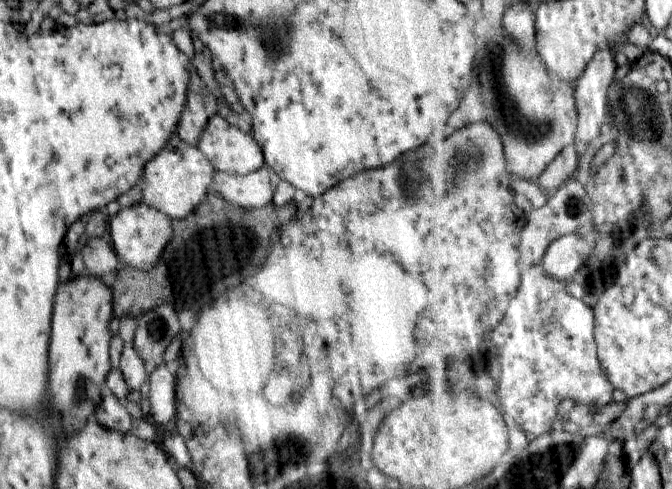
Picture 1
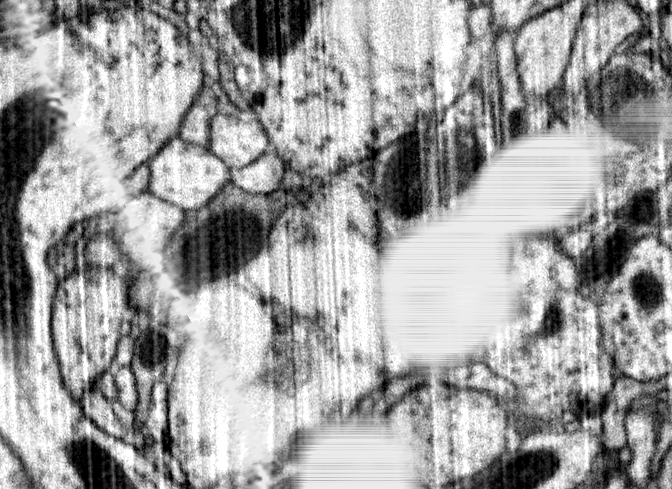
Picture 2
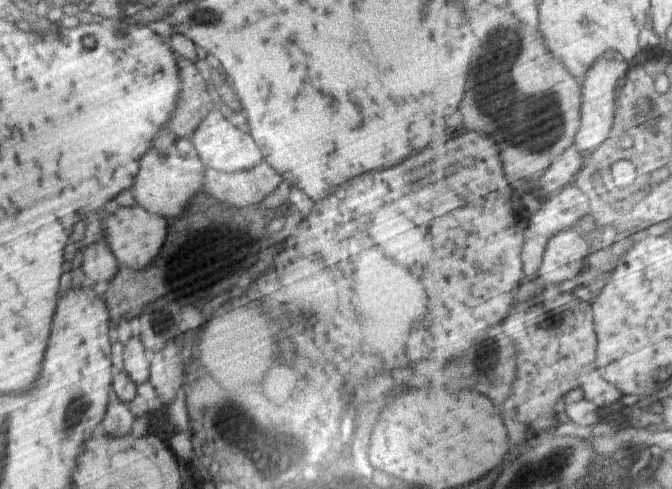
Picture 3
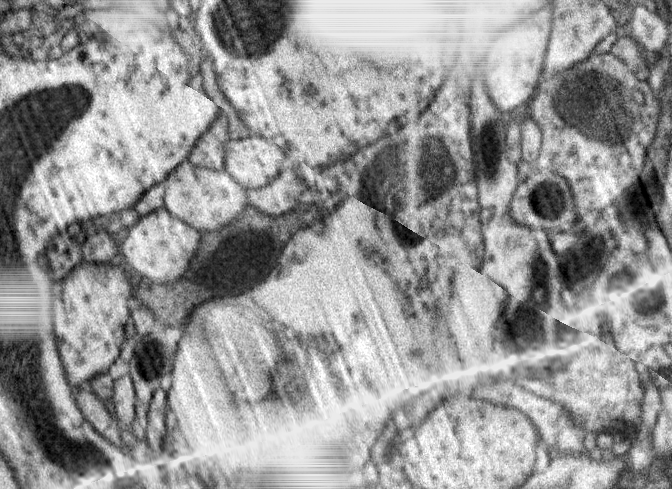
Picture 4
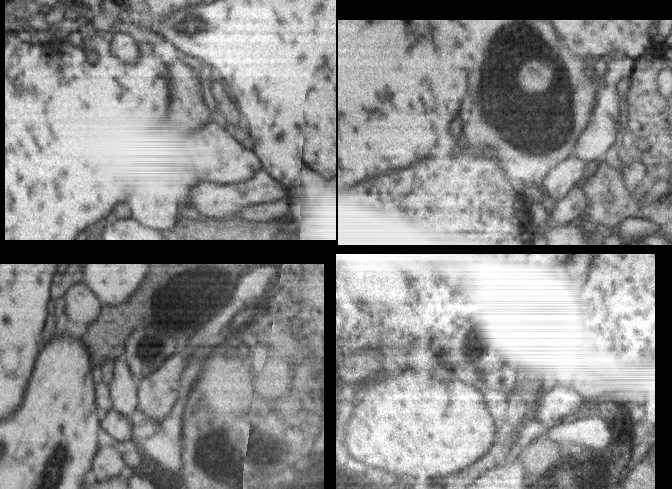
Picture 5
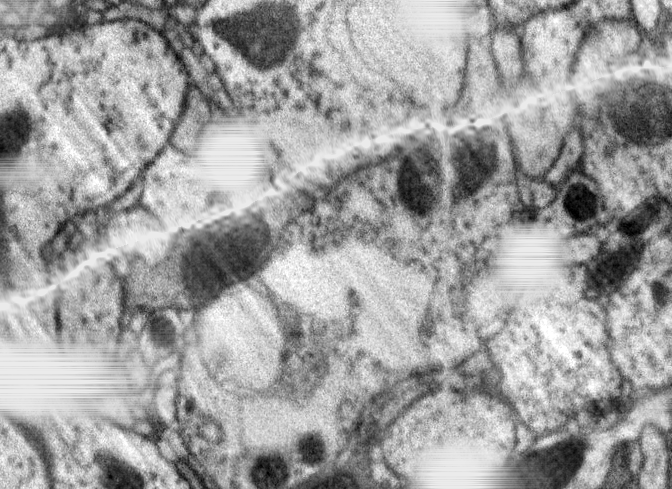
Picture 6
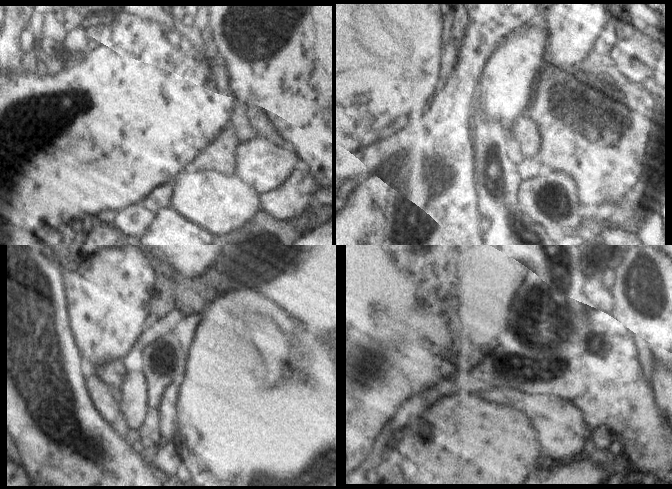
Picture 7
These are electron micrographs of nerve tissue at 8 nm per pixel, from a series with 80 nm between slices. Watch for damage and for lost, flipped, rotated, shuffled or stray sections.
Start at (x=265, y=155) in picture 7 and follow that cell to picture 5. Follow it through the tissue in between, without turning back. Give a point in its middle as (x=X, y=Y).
(x=219, y=159)

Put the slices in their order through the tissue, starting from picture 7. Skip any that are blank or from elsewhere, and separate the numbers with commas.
7, 4, 2, 6, 1, 3, 5

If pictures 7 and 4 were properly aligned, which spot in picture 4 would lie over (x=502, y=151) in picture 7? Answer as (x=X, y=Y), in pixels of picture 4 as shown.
(x=498, y=150)

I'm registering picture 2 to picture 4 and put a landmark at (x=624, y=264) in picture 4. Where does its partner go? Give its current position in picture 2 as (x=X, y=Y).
(x=646, y=260)

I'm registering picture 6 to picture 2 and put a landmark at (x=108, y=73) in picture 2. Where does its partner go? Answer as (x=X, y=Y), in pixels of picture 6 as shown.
(x=104, y=84)

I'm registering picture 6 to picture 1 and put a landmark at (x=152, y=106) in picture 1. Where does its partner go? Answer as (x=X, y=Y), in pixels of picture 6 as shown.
(x=144, y=109)

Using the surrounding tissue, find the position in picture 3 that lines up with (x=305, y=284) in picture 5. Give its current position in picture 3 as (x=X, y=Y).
(x=315, y=282)

